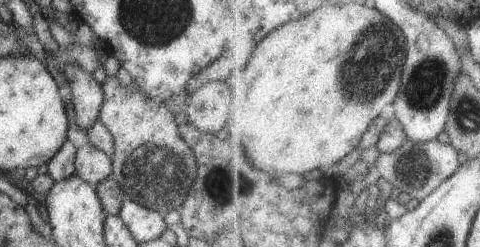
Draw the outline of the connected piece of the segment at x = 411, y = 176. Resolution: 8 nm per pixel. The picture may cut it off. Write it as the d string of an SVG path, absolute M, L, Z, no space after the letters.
M438 139L429 142L408 140L400 149L382 153L367 177L367 183L375 188L380 179L386 179L402 193L409 193L420 202L434 193L447 179L450 179L461 167L460 153L456 146L442 143Z

